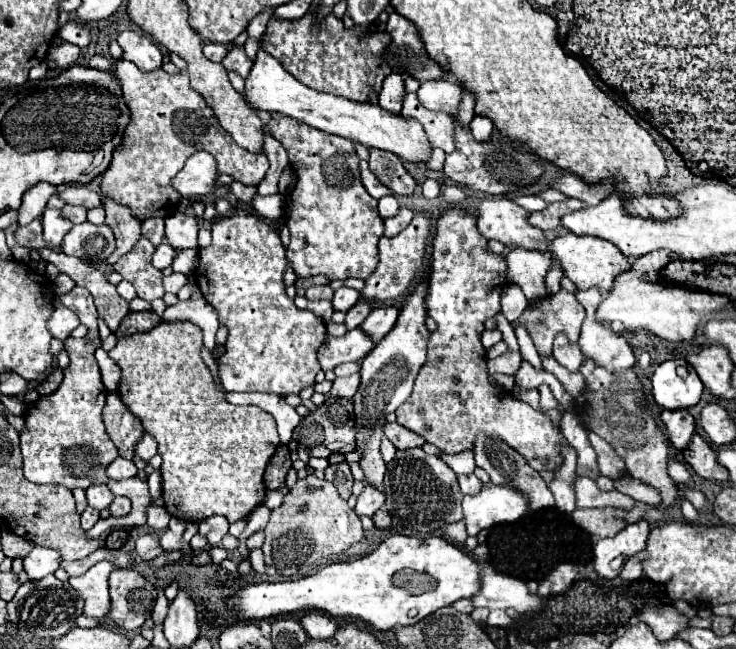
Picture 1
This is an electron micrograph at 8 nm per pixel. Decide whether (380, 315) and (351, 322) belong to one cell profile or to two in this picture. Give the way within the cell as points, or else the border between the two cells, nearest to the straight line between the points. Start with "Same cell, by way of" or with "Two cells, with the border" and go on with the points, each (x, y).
Two cells, with the border (359, 328), (359, 326), (361, 326), (361, 324), (363, 323), (363, 320), (365, 320), (365, 318), (367, 318), (367, 316), (371, 313), (373, 304)

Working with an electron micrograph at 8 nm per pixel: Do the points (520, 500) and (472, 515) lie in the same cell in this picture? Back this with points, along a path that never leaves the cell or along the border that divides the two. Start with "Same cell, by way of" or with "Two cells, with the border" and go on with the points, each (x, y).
Same cell, by way of (496, 503)

